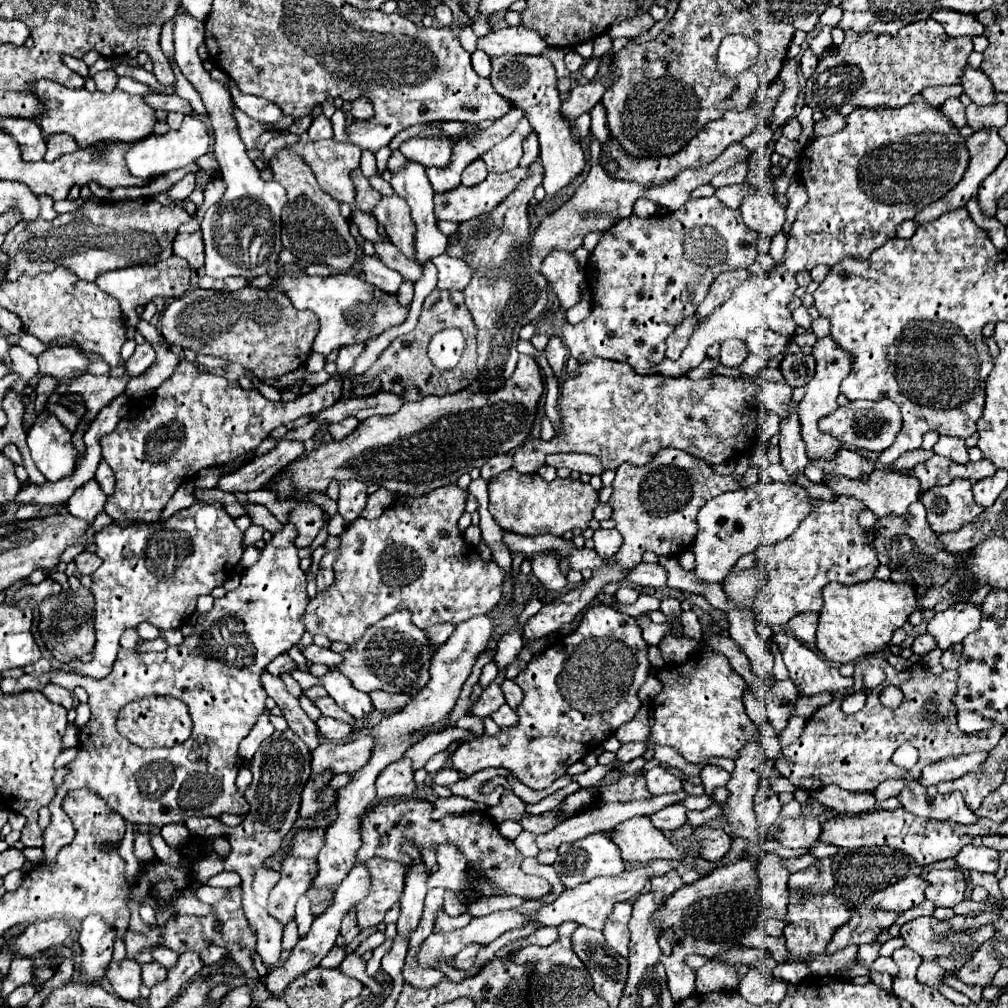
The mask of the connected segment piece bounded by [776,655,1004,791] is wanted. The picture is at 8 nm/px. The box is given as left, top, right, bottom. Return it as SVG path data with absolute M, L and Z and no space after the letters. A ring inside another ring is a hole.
M870 655L856 663L856 671L852 675L854 679L852 691L864 689L862 671L868 665L880 665L886 673L886 681L880 687L866 691L868 701L862 711L854 715L844 715L840 703L846 695L850 695L850 689L836 691L832 695L832 701L822 709L818 709L806 721L802 737L780 751L776 759L776 769L794 787L816 791L826 785L838 785L848 791L868 791L878 787L886 779L900 779L900 777L918 779L920 777L918 771L922 771L922 767L936 763L944 757L956 757L976 751L988 753L998 745L1000 737L1004 735L1002 727L994 727L986 733L976 733L976 735L960 733L956 725L956 707L950 701L952 695L956 693L956 671L942 671L940 675L932 675L922 665L914 665L906 671L896 673L894 667L884 657ZM888 685L894 685L904 693L898 709L888 709L878 699L882 689ZM902 743L912 743L920 751L920 759L912 771L906 771L892 763L892 755Z

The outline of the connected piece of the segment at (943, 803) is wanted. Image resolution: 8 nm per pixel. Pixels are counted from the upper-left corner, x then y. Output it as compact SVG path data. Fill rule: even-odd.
M910 781L906 789L898 795L898 801L902 809L936 821L970 825L970 823L976 823L978 819L974 811L966 807L960 793L940 795L936 787L922 787L918 781Z

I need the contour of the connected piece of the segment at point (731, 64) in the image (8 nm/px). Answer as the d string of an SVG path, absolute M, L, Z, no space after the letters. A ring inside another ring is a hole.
M726 37L718 49L718 65L722 73L728 73L730 77L736 77L742 69L742 59L740 51L754 51L756 41L748 37Z

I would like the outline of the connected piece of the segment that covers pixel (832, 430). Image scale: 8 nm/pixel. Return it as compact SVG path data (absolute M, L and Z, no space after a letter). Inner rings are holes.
M880 399L880 401L852 401L846 407L838 407L832 415L824 417L820 421L820 429L824 433L834 435L838 441L844 443L846 449L868 449L868 451L884 451L888 449L902 425L900 409L894 401L890 399Z

